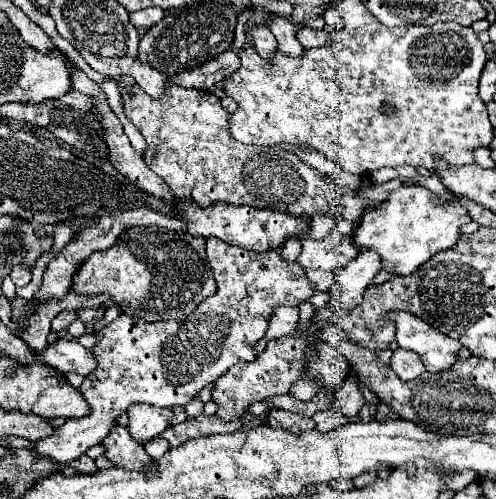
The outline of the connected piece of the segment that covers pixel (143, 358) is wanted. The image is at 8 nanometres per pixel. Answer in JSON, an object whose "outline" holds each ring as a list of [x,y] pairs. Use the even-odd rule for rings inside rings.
{"outline":[[[212,237],[206,241],[206,255],[216,275],[218,293],[204,299],[196,307],[196,311],[192,311],[186,319],[148,323],[140,317],[122,313],[116,321],[94,333],[98,341],[96,347],[92,349],[92,355],[98,365],[92,373],[86,375],[84,383],[78,389],[90,403],[90,413],[86,417],[66,421],[60,429],[56,429],[54,435],[36,441],[34,451],[40,459],[52,459],[58,465],[78,459],[88,451],[88,447],[102,443],[102,439],[110,433],[110,427],[114,425],[116,417],[124,413],[132,403],[148,403],[154,407],[170,407],[170,409],[184,407],[190,399],[194,399],[198,391],[202,391],[208,383],[214,383],[218,377],[222,377],[232,365],[256,359],[258,353],[254,345],[258,343],[258,339],[264,337],[274,307],[278,305],[296,307],[308,301],[312,295],[316,295],[316,285],[306,277],[306,269],[302,269],[298,261],[286,261],[278,249],[256,253],[236,245],[228,245]]]}

